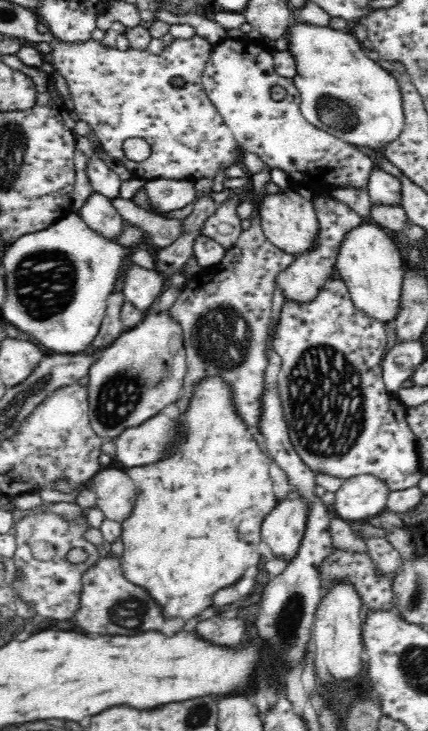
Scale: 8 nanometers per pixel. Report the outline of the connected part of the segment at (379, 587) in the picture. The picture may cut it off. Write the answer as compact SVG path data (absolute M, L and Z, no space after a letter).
M333 549L330 556L326 557L319 568L319 574L324 582L323 588L328 582L336 578L347 578L360 595L364 606L373 610L394 611L394 595L392 595L392 575L382 577L374 573L374 564L368 553L348 553Z

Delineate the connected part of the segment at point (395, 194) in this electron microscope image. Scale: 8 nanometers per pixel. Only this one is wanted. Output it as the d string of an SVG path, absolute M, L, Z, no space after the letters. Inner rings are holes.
M380 167L372 168L366 187L373 204L400 205L400 180Z

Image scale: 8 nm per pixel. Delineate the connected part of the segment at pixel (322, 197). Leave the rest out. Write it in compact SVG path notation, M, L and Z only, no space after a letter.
M328 190L315 191L311 202L318 217L316 242L308 252L302 252L285 271L277 276L277 288L281 288L287 300L295 300L295 302L312 300L318 294L318 288L322 288L326 280L330 280L336 275L334 264L336 264L340 242L344 240L346 232L350 232L352 228L356 228L358 224L364 222L363 216L352 210L344 201L331 196Z

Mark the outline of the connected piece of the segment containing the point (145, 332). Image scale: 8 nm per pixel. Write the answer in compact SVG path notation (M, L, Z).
M169 310L148 312L134 328L125 330L114 342L103 348L88 374L89 418L98 436L113 440L126 428L144 424L158 416L168 404L176 402L184 389L188 362L183 343L183 328L173 319Z

